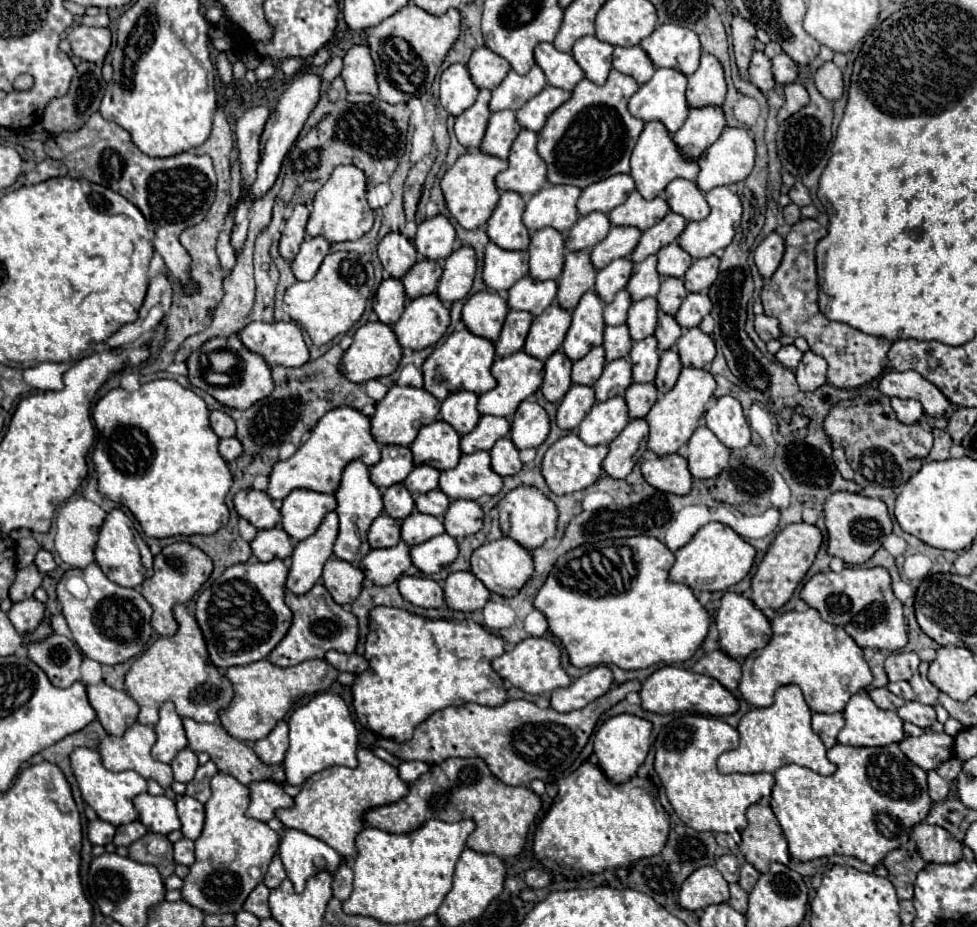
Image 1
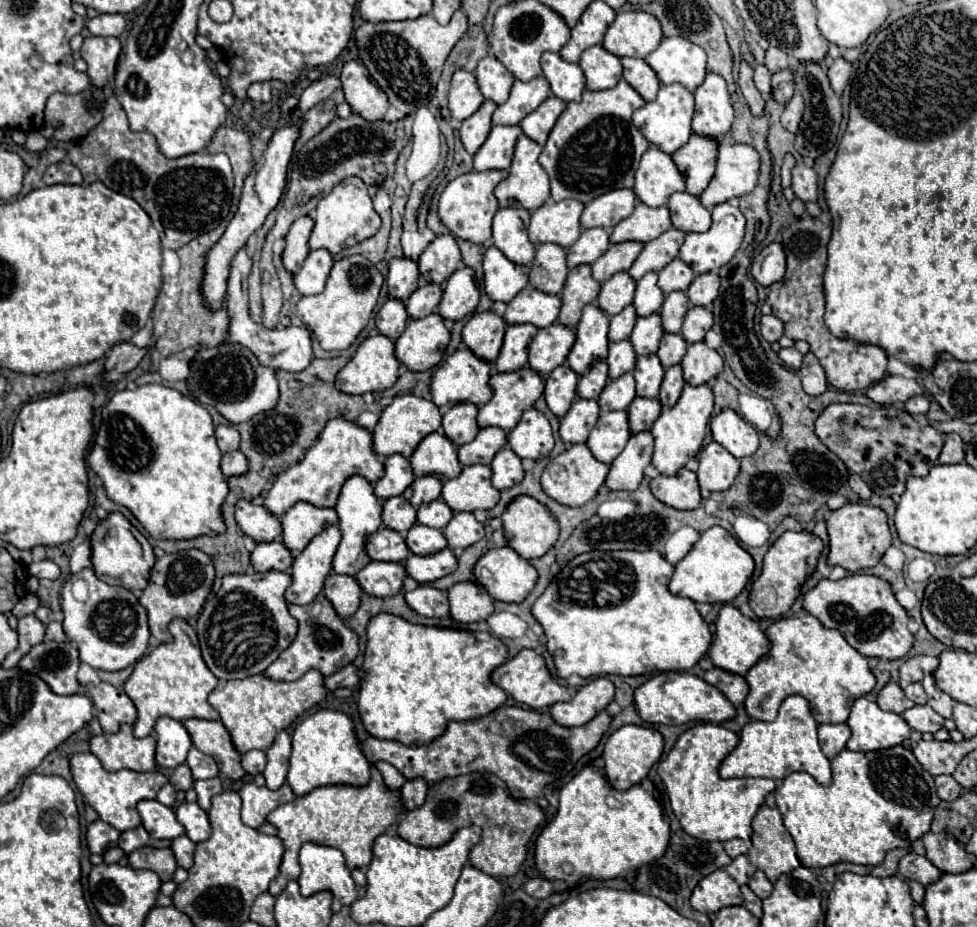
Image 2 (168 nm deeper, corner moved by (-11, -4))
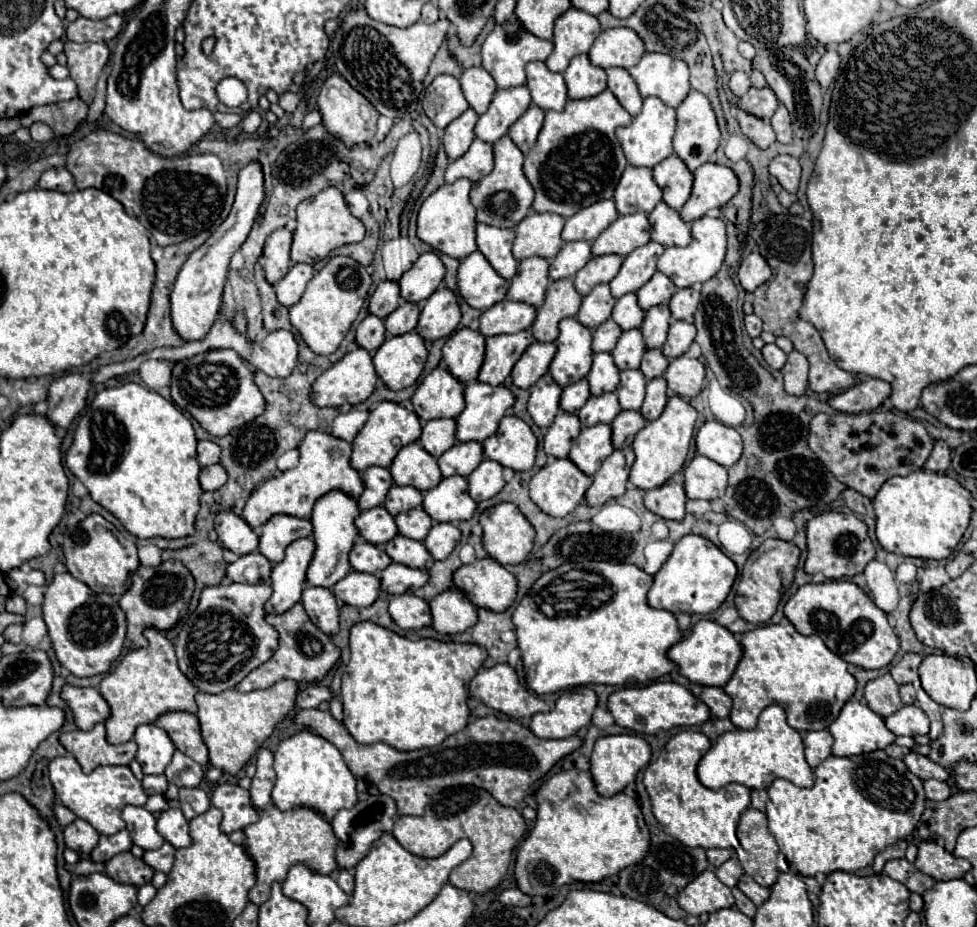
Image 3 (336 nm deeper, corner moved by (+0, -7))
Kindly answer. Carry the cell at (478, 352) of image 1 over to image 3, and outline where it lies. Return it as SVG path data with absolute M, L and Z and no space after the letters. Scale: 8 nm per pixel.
M443 364L433 368L417 386L411 402L421 420L457 418L465 408L465 386Z

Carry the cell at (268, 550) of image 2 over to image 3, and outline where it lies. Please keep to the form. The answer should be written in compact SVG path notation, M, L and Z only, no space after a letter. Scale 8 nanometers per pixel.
M249 552L239 556L233 564L227 568L227 576L233 582L249 582L249 584L259 584L259 582L269 582L271 578L271 562L261 554L261 552Z

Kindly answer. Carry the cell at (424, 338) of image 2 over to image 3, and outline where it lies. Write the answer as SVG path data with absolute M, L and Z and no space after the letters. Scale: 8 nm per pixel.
M415 330L399 336L389 336L373 356L379 378L391 390L401 390L415 384L425 368L425 362L425 340Z

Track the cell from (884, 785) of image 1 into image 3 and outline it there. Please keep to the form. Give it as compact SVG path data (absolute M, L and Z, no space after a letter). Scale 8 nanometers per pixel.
M875 750L849 758L839 758L831 754L815 768L813 788L805 790L789 780L777 778L767 792L769 802L765 812L769 818L769 830L775 836L779 850L783 850L787 862L795 866L795 870L803 876L815 876L817 872L831 874L835 870L859 872L871 866L875 854L883 852L897 840L903 840L915 830L925 810L923 782L907 770L903 760L887 756L885 750Z

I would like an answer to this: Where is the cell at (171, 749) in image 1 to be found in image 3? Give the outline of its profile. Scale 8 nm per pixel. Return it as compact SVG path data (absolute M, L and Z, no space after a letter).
M143 724L135 730L135 742L139 746L137 762L143 766L143 772L145 774L163 774L167 764L173 758L173 752L175 752L175 746L173 746L169 734L165 730L161 730L159 726L155 726L155 724Z

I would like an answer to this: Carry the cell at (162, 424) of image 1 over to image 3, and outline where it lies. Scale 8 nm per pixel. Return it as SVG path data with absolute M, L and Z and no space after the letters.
M129 382L119 388L101 390L85 408L75 430L73 446L65 456L67 468L87 486L91 498L107 508L127 532L137 538L185 538L195 534L195 516L203 494L199 484L197 438L191 420L173 402L155 390Z

